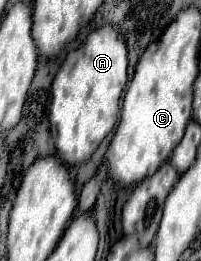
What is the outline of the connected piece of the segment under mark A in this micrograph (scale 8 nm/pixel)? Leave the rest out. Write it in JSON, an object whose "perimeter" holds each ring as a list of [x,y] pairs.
{"perimeter":[[[102,24],[92,30],[84,44],[74,52],[68,52],[54,82],[52,82],[52,104],[50,104],[50,134],[58,158],[68,166],[86,162],[100,142],[118,124],[120,96],[128,82],[128,56],[126,44],[112,24]]]}

